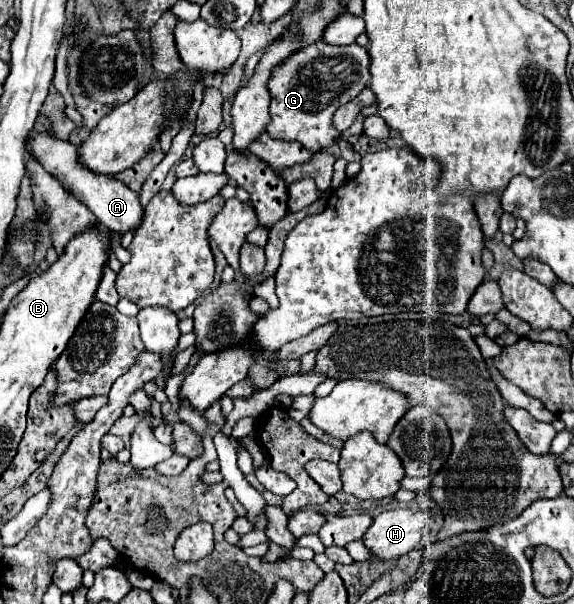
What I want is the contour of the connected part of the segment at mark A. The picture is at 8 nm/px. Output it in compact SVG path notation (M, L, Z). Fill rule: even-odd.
M39 133L28 138L27 151L39 159L39 163L47 169L47 173L59 177L63 185L79 201L83 201L95 213L97 221L103 227L111 229L113 233L121 233L121 235L141 227L145 211L143 211L143 205L139 203L139 195L111 175L95 175L89 169L85 169L78 161L76 146L68 141L53 139L48 133Z

